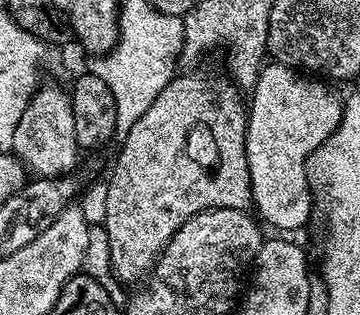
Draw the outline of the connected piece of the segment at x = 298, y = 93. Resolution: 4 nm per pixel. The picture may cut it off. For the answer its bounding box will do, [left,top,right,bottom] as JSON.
[246,62,343,232]

